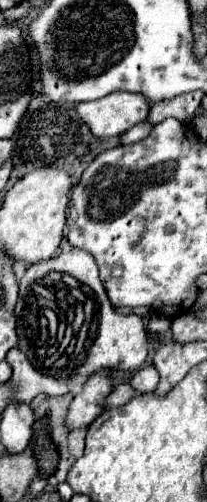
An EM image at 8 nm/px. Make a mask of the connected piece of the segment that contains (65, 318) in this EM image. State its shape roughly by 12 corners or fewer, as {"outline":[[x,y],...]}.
{"outline":[[92,255],[30,265],[18,347],[42,375],[138,369],[148,333],[118,315]]}

